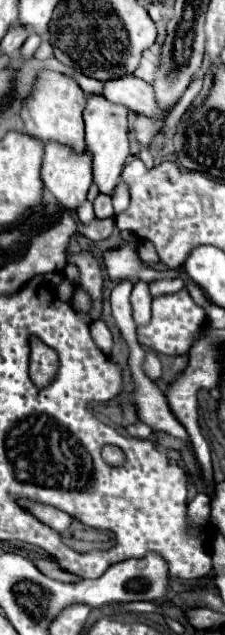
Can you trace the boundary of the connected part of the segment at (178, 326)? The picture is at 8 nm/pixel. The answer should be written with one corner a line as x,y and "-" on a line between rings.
181,290
179,294
153,298
153,318
147,326
137,328
137,338
148,350
165,350
165,354
169,356
179,356
179,354
189,354
195,334
205,326
207,326
205,310
193,302
187,290

